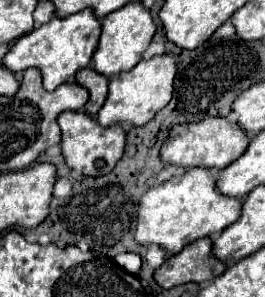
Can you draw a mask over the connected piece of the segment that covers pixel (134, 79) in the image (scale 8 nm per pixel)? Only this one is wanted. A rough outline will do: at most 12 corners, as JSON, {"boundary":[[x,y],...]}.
{"boundary":[[175,58],[109,80],[101,126],[147,124],[169,100]]}

